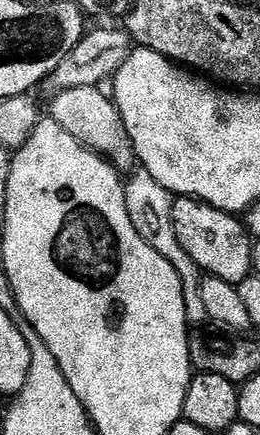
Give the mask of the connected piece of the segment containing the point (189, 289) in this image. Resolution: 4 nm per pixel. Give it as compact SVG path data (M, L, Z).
M143 167L137 168L132 175L132 179L128 179L124 186L126 211L130 211L130 223L134 223L134 231L138 231L138 235L142 235L142 239L146 239L146 243L150 243L150 247L154 247L154 251L158 251L158 255L165 257L170 267L178 271L178 279L182 279L186 319L189 326L203 326L200 324L205 324L208 316L206 306L202 303L202 287L200 286L202 271L196 266L194 259L186 255L186 247L178 243L178 235L174 235L174 219L172 218L174 195L166 187L162 187L162 183L158 183L158 179L154 179L154 175L150 175L150 171L146 171Z

